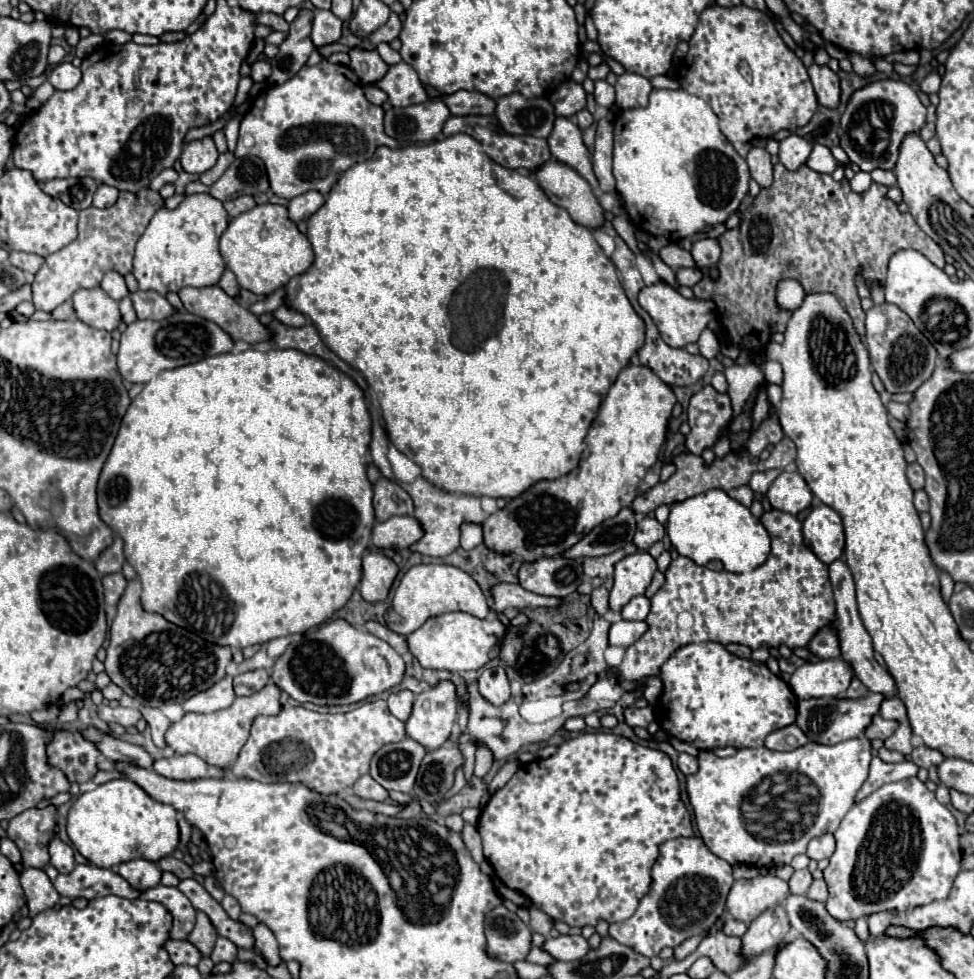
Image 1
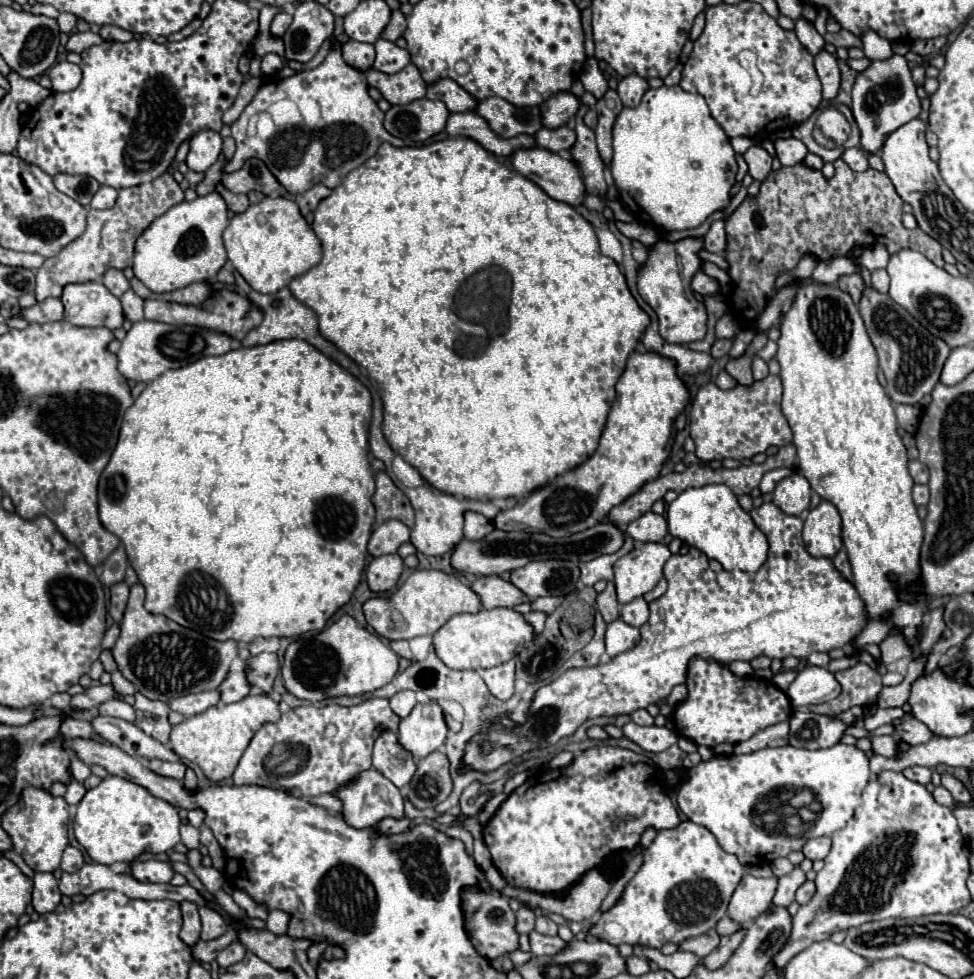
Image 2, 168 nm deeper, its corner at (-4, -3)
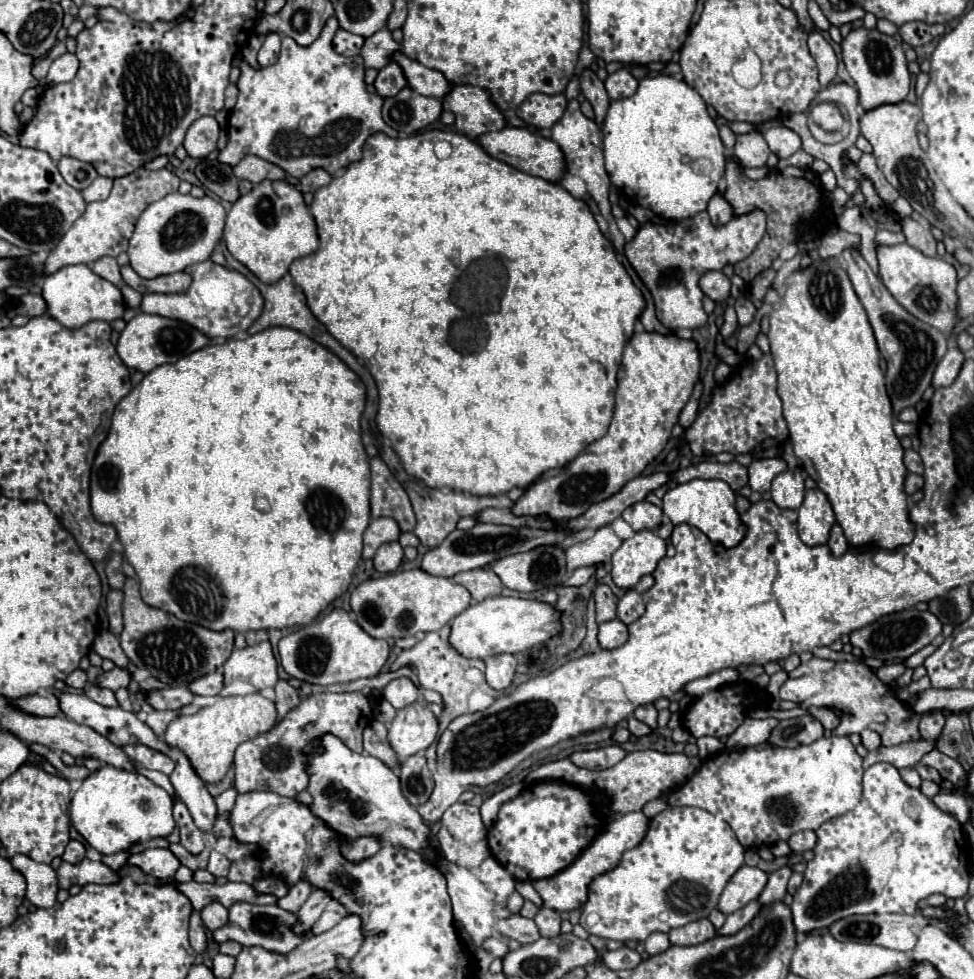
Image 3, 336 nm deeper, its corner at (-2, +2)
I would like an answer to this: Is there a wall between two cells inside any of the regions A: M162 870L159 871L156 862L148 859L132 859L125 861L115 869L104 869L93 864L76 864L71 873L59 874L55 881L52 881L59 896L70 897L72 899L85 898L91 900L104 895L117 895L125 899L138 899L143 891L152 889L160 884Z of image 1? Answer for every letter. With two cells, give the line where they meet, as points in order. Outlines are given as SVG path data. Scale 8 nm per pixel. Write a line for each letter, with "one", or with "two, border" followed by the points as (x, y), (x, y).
A: two, border (115, 869), (134, 888), (142, 891)

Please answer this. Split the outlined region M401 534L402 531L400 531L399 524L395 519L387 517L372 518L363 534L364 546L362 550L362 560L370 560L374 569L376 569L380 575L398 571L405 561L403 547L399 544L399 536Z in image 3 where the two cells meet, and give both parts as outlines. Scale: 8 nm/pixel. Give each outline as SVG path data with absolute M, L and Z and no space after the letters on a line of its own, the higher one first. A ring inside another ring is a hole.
M387 517L372 518L363 534L364 546L362 550L362 560L372 560L377 548L383 543L399 540L402 534L399 524L395 519Z
M399 540L383 543L377 548L375 556L371 560L374 569L380 575L398 571L404 561L403 547L399 544Z

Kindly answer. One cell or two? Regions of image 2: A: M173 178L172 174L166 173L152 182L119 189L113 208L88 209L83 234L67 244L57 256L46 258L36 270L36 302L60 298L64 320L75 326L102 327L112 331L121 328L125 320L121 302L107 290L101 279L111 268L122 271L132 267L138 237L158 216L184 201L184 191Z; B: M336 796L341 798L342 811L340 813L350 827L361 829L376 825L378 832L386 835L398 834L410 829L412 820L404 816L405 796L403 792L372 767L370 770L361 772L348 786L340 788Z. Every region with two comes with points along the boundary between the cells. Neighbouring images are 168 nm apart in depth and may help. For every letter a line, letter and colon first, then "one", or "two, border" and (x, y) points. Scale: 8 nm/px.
A: two, border (100, 280), (87, 281), (85, 283), (69, 283), (62, 289), (60, 299)
B: two, border (404, 816), (399, 818), (387, 816), (375, 824)

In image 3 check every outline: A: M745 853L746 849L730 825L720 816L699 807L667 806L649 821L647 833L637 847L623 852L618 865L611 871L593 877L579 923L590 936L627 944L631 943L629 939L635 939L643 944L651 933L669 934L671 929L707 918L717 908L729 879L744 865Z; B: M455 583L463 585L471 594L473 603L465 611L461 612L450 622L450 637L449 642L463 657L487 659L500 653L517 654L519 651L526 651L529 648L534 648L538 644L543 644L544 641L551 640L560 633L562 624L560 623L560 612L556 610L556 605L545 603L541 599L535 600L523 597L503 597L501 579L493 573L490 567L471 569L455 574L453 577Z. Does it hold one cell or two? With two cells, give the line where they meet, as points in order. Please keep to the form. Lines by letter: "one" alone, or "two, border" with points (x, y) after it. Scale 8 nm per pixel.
A: one
B: two, border (500, 594), (487, 596), (473, 602)

